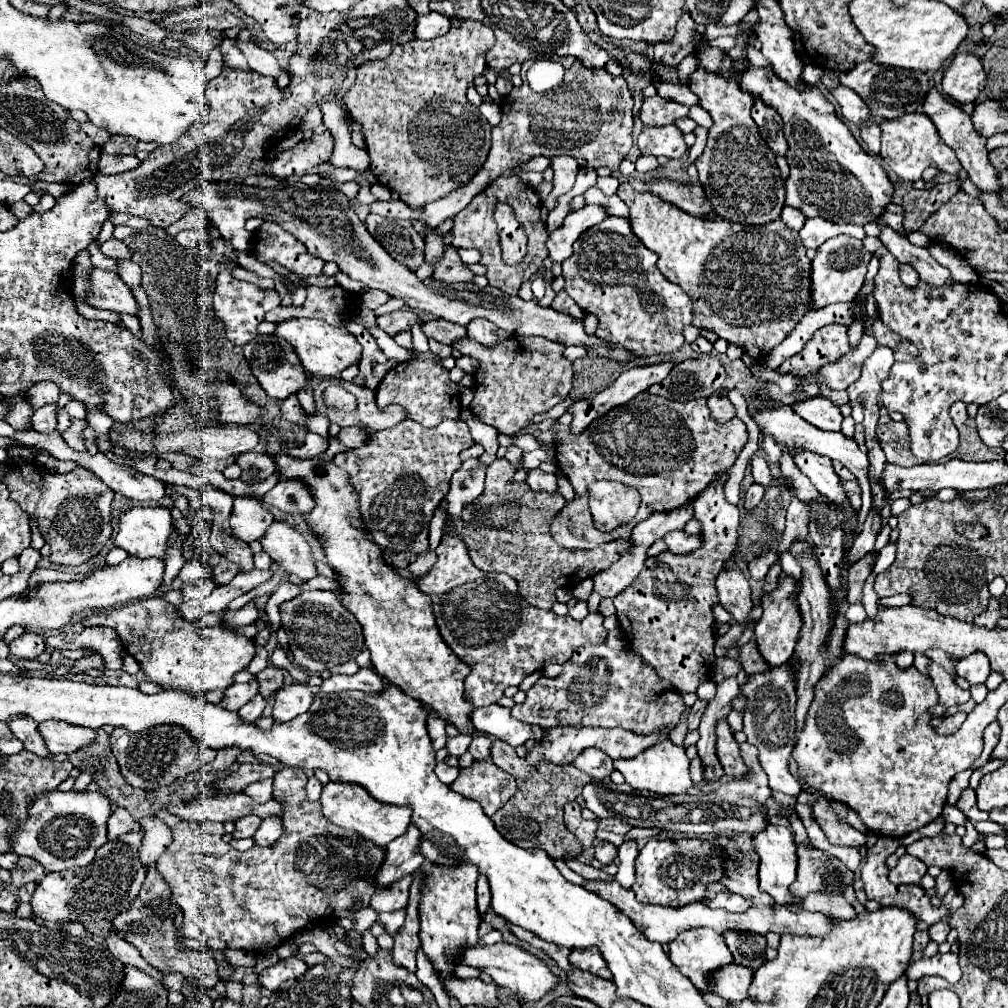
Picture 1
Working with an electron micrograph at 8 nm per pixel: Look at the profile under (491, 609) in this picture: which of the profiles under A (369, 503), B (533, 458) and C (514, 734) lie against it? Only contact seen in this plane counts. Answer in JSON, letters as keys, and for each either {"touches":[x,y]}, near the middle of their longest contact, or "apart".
{"A":{"touches":[449,483]},"B":"apart","C":{"touches":[486,705]}}

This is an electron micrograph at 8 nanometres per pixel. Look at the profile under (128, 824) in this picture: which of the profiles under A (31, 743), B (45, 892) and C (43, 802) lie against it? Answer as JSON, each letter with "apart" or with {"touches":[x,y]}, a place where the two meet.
{"A":"apart","B":{"touches":[124,833]},"C":{"touches":[106,823]}}

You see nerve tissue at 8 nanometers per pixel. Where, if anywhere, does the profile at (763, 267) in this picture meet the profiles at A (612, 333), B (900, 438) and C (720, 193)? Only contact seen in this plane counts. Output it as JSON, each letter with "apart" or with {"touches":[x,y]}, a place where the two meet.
{"A":{"touches":[660,271]},"B":"apart","C":{"touches":[741,222]}}

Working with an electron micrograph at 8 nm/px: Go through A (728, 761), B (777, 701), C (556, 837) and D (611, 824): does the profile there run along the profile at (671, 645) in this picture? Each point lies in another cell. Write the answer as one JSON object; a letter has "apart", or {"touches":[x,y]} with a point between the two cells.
{"A":"apart","B":"apart","C":"apart","D":"apart"}

